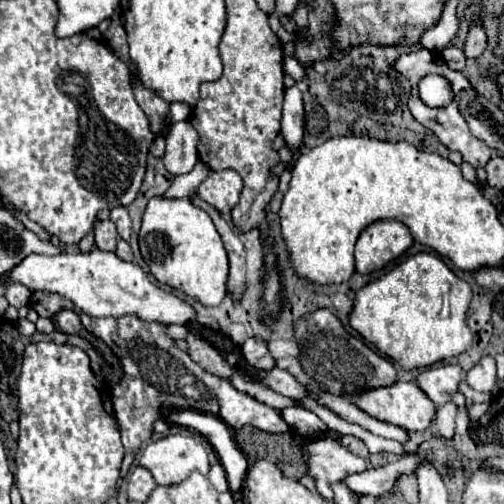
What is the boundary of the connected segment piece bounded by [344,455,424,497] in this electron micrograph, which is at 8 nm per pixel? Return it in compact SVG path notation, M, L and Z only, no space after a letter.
M408 455L408 457L402 457L394 463L388 463L388 465L378 467L378 469L350 473L350 475L346 475L344 485L358 495L380 497L392 489L392 485L396 483L396 479L402 473L414 473L422 461L424 461L424 457L420 457L420 455Z

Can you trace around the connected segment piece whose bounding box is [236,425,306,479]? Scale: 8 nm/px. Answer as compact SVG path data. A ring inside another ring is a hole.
M246 425L242 429L236 429L236 443L250 461L256 459L274 461L276 467L280 467L280 471L290 479L300 479L306 475L304 455L292 443L290 433L272 435Z

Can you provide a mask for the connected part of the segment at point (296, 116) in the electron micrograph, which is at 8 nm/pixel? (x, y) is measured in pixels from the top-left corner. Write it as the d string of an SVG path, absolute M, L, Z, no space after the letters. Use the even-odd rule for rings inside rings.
M304 75L302 81L296 81L292 87L286 89L284 97L284 111L282 111L282 129L280 133L286 137L286 145L292 149L298 149L302 145L302 133L304 133L304 107L302 107L302 95L308 89L308 77Z

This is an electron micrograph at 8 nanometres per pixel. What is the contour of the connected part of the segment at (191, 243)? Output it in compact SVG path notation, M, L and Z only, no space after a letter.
M150 199L140 229L140 251L150 267L150 273L164 285L180 289L206 307L216 307L226 297L228 255L222 239L204 209L198 209L184 199Z

